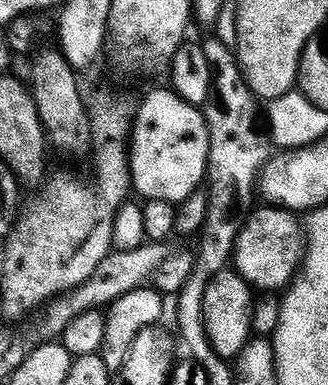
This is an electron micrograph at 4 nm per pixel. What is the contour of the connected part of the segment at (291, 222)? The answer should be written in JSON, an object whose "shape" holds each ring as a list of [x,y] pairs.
{"shape":[[[275,206],[257,207],[244,223],[244,229],[238,234],[235,271],[253,289],[263,292],[277,292],[287,289],[296,279],[297,272],[306,251],[306,232],[298,221],[297,213],[287,208]]]}

